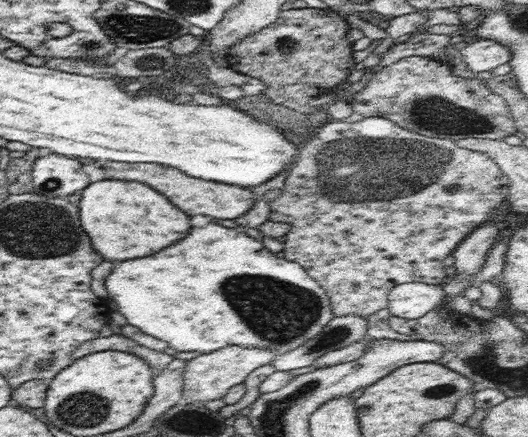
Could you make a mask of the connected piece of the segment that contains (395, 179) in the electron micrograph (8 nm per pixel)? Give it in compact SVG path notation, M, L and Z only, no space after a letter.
M371 116L354 123L342 120L332 120L323 124L323 128L314 130L315 134L307 140L300 140L297 160L290 168L289 176L285 179L282 193L270 201L270 215L273 222L283 222L290 226L285 235L286 247L284 252L289 262L299 263L311 278L314 278L330 298L334 316L359 315L368 317L377 310L388 308L389 291L398 284L422 282L443 285L447 281L445 273L445 258L462 243L462 240L477 227L491 220L491 214L497 212L499 205L506 200L509 190L509 180L501 172L499 165L484 152L461 148L456 140L440 139L438 136L419 136L406 128L397 126L395 122L380 116Z

